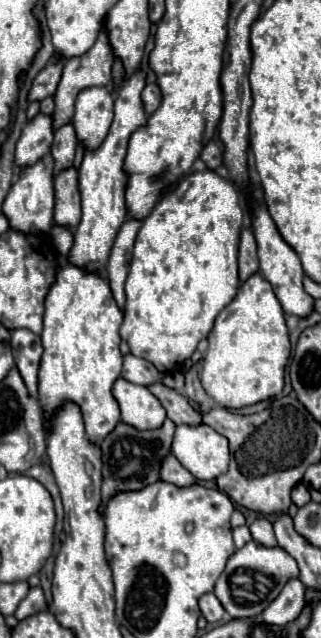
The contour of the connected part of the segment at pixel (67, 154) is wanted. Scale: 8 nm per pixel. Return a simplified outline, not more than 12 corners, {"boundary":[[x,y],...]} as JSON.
{"boundary":[[72,123],[54,131],[52,157],[58,169],[74,161],[76,131]]}

